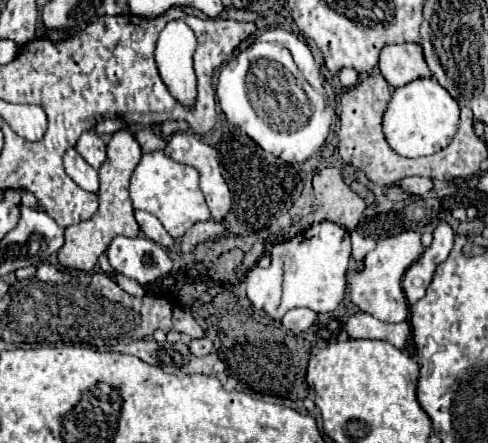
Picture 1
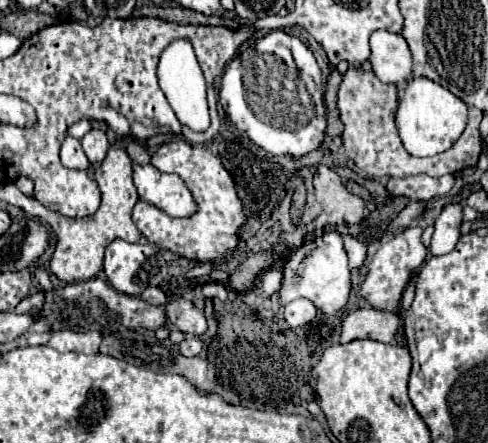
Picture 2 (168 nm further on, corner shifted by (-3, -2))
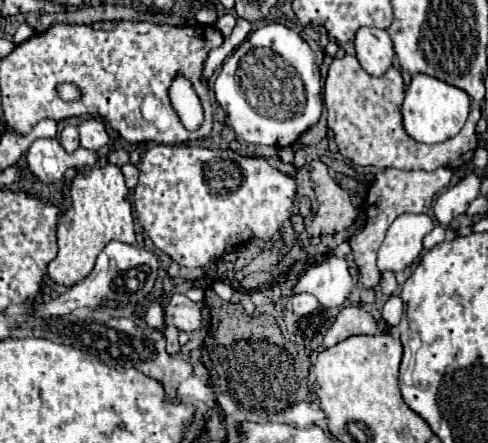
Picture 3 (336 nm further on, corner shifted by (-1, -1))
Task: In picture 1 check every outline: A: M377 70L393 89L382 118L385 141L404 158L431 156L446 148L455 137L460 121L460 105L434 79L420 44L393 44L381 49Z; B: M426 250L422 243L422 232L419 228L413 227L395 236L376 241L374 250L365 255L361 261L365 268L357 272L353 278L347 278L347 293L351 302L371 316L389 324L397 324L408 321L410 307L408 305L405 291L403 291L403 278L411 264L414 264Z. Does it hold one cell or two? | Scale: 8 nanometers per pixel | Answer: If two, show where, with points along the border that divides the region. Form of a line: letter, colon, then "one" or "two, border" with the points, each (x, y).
A: two, border (433, 79), (430, 77), (418, 77), (393, 90)
B: one

